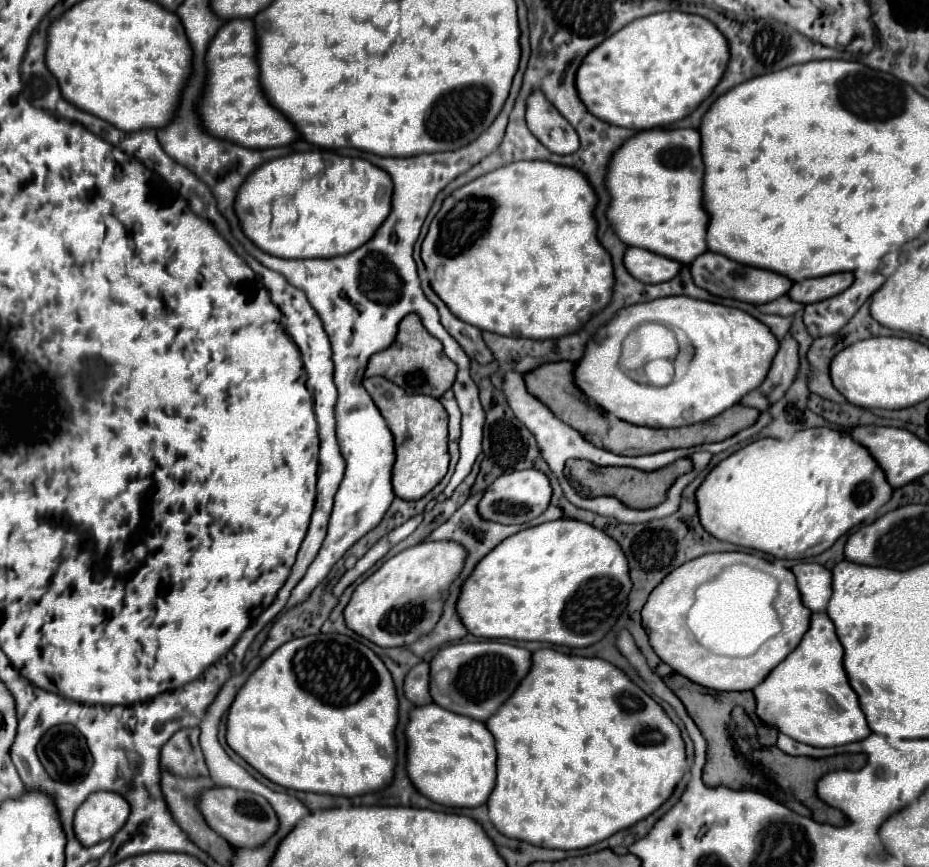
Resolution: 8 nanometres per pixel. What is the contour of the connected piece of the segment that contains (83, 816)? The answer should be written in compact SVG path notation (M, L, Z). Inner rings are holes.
M113 791L91 793L75 817L77 839L91 847L105 839L111 839L129 819L131 807L125 797Z

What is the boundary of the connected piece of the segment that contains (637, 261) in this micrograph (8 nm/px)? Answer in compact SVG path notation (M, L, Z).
M637 247L627 249L625 267L629 269L629 273L633 273L633 277L637 277L639 281L645 281L645 283L671 281L681 271L679 261L673 261L669 257L651 253L647 249L637 249Z

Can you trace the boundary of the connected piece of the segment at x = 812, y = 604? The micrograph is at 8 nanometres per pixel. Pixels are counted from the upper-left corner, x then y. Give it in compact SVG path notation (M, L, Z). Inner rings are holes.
M797 563L791 571L797 577L803 603L813 613L827 611L833 595L833 573L819 563Z

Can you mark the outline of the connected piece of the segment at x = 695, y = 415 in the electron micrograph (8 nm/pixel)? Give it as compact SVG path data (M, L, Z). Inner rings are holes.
M661 297L623 309L613 319L603 333L589 341L585 357L577 363L577 381L593 403L627 423L645 427L683 427L721 415L767 379L779 351L779 339L759 319L741 309L693 297ZM643 323L667 323L687 333L695 347L695 357L683 379L665 387L651 387L635 383L619 369L621 341Z

